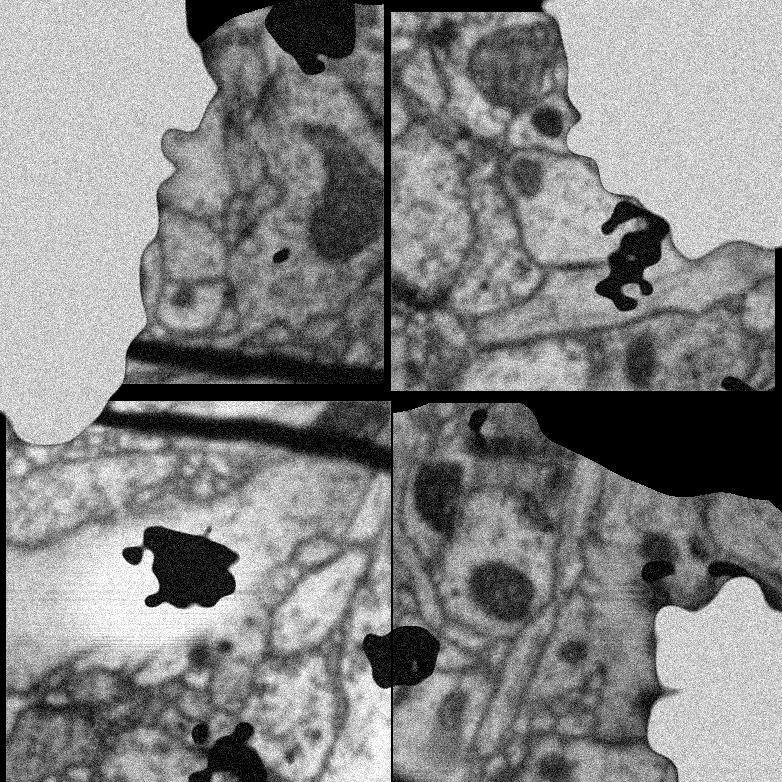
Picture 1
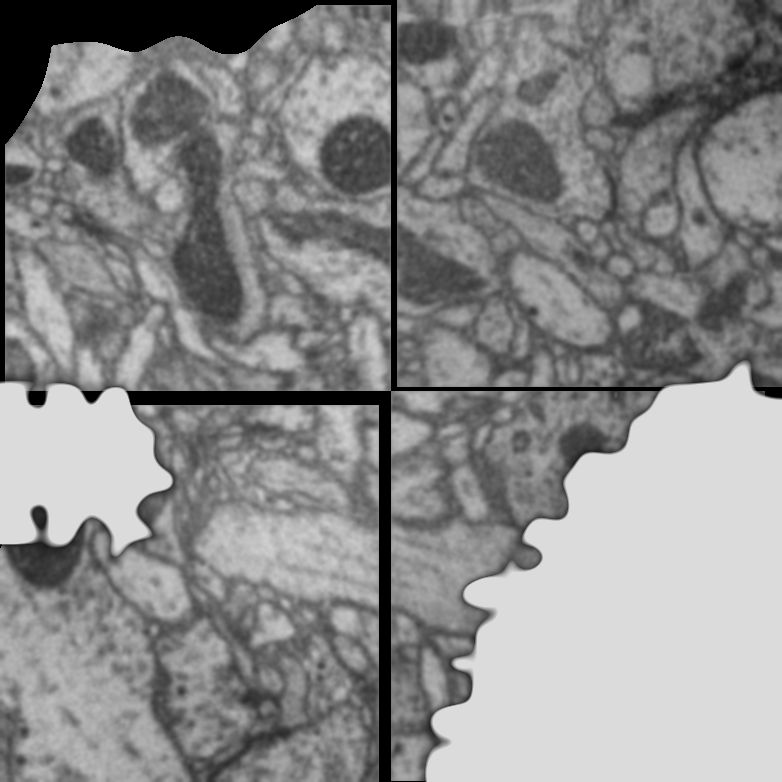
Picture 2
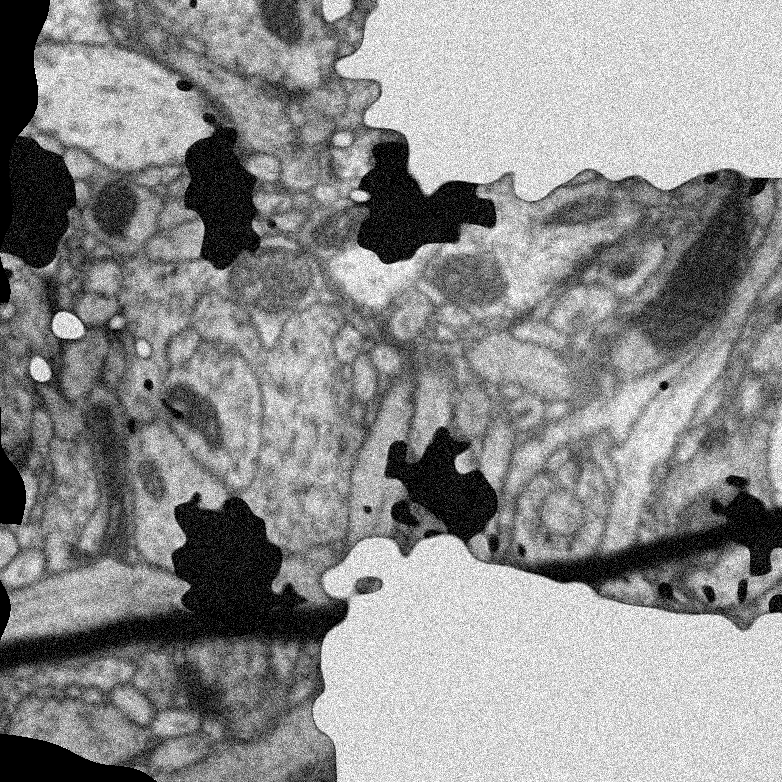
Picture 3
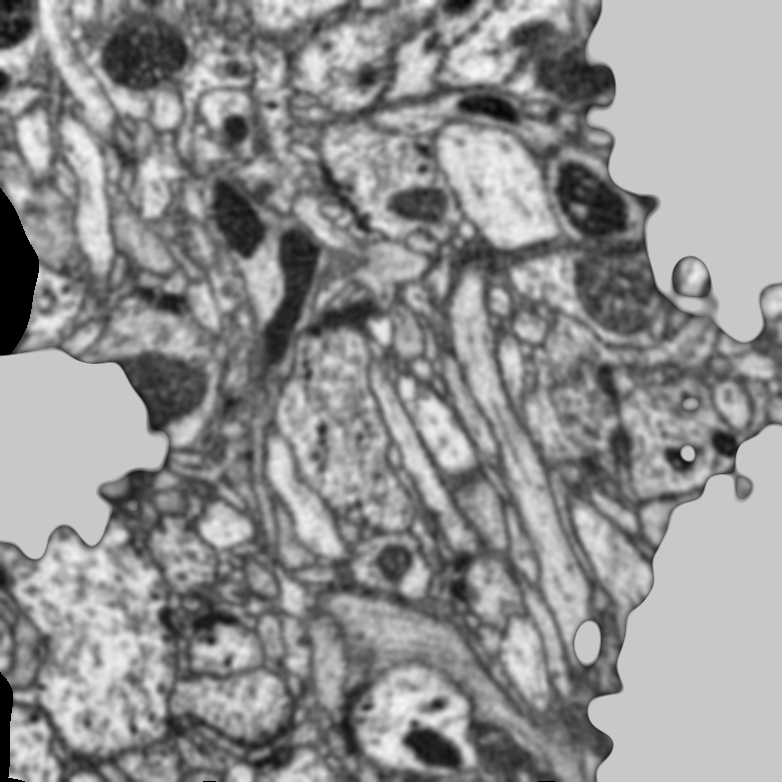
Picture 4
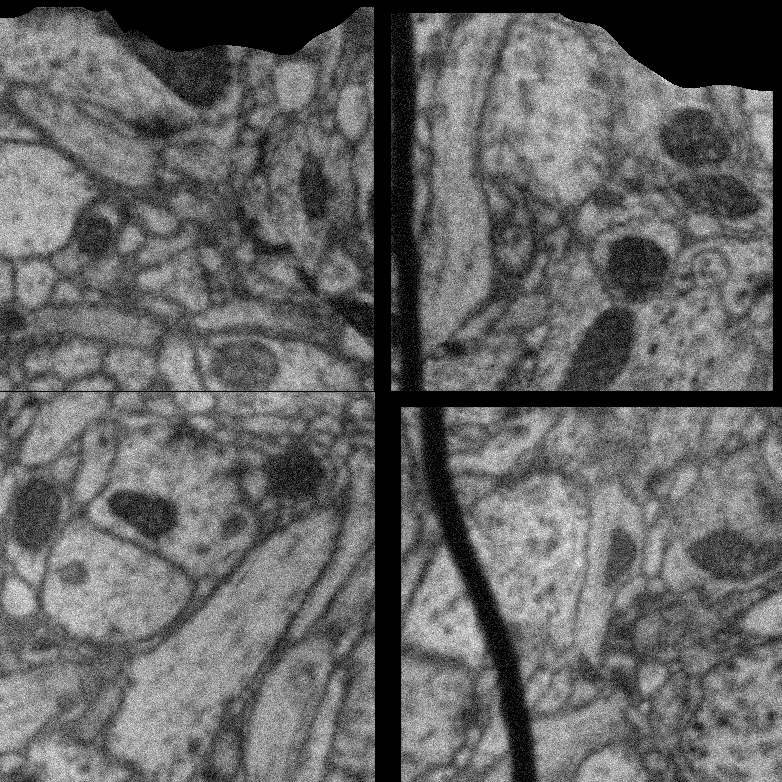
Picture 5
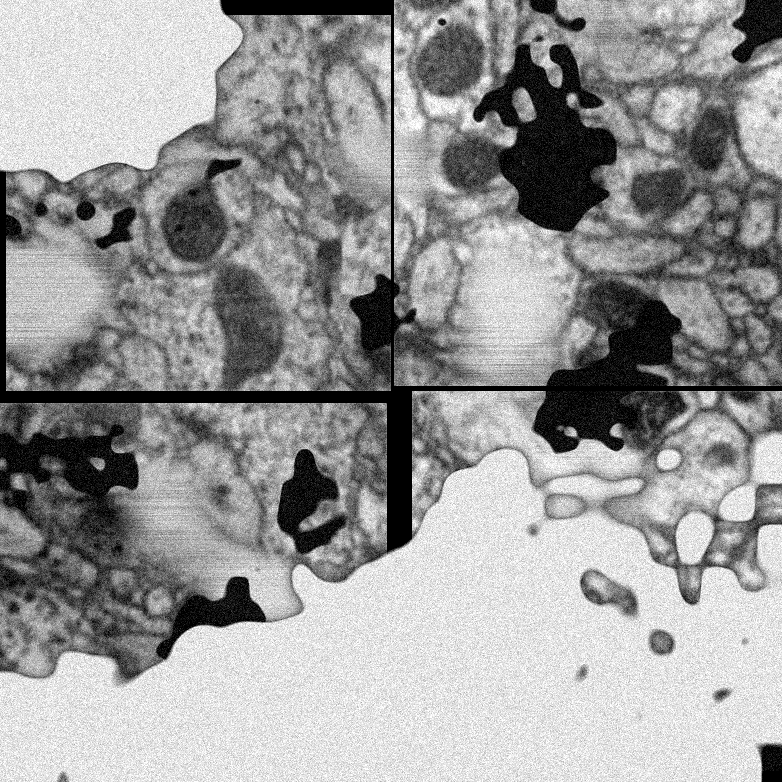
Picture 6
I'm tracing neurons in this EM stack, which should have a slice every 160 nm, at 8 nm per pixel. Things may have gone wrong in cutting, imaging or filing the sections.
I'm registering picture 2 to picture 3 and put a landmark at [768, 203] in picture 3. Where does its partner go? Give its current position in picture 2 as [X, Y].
[166, 194]

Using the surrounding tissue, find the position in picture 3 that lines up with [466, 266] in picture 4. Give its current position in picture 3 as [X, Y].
[408, 331]

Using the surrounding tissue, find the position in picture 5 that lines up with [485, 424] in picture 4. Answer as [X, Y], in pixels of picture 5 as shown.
[423, 534]

